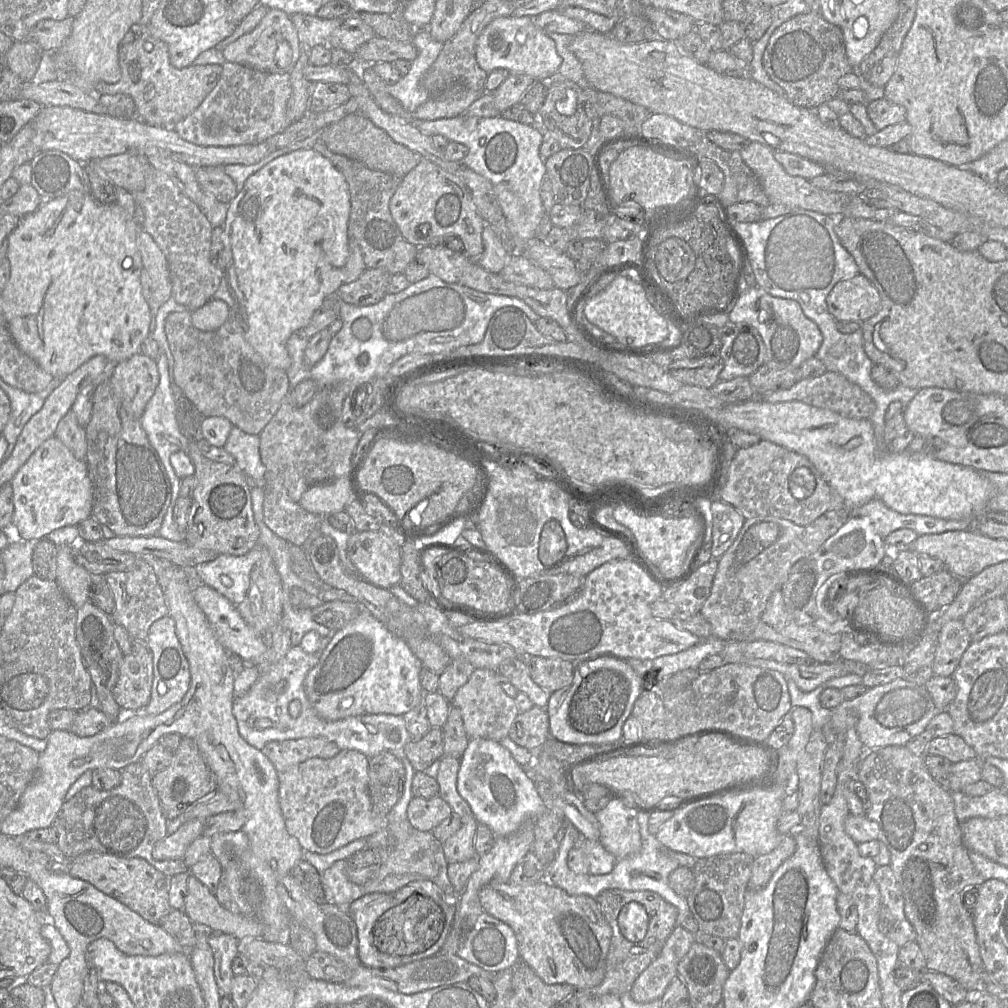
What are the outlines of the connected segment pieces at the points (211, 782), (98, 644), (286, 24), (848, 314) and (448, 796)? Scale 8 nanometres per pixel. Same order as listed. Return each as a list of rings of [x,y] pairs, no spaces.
[[[187,737],[182,738],[179,747],[173,752],[171,764],[153,775],[152,785],[167,820],[176,818],[217,789],[216,779],[205,763],[196,743]]]
[[[87,601],[77,609],[75,623],[75,637],[80,647],[81,655],[86,669],[96,689],[101,710],[113,723],[120,719],[121,707],[113,697],[113,689],[118,681],[120,667],[123,663],[122,654],[114,638],[114,622],[111,616],[105,614],[91,601]]]
[[[269,9],[251,32],[228,44],[222,54],[226,61],[268,73],[290,73],[301,55],[301,43],[291,17],[278,9]]]
[[[860,273],[838,282],[826,298],[836,321],[862,323],[881,308],[881,299],[871,281]]]
[[[443,756],[436,781],[439,784],[439,795],[451,807],[452,812],[460,818],[474,817],[469,804],[461,797],[457,790],[457,776],[460,767],[460,760]]]

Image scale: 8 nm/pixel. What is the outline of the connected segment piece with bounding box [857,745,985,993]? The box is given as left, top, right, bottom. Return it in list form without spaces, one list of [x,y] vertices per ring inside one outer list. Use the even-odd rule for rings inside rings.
[[[905,745],[885,746],[866,751],[857,772],[868,794],[866,816],[878,823],[879,837],[891,854],[890,867],[902,890],[904,911],[914,927],[926,960],[926,970],[944,973],[971,993],[975,992],[984,963],[976,938],[972,911],[978,901],[978,887],[985,882],[978,873],[963,842],[962,828],[955,815],[950,791],[945,790],[929,773],[924,756],[913,754]]]

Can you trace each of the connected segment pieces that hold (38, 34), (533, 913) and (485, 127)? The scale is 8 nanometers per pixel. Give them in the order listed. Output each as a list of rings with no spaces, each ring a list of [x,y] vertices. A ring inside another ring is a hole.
[[[74,17],[64,20],[42,20],[30,31],[31,41],[36,42],[45,52],[53,53],[60,48],[72,32]]]
[[[547,879],[517,885],[510,881],[492,881],[479,892],[479,900],[491,916],[508,924],[515,933],[520,960],[546,984],[570,984],[575,990],[598,986],[604,978],[612,930],[596,900],[587,895],[570,895]]]
[[[362,64],[360,77],[384,112],[410,121],[430,137],[439,134],[449,141],[467,146],[468,153],[462,161],[463,165],[492,183],[493,194],[501,206],[508,229],[514,237],[514,252],[525,254],[527,244],[537,237],[537,228],[544,217],[540,194],[542,179],[546,174],[545,160],[540,153],[543,134],[532,126],[507,120],[502,116],[485,118],[460,115],[436,120],[416,119],[388,92],[387,85],[374,71],[372,65]]]

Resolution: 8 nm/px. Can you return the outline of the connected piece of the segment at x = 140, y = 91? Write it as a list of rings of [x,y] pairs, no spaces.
[[[143,31],[134,41],[120,45],[118,63],[120,79],[115,83],[98,81],[96,94],[126,94],[136,106],[136,116],[151,126],[173,127],[178,121],[191,114],[216,86],[222,72],[222,65],[189,65],[175,68],[170,63],[168,45]]]

